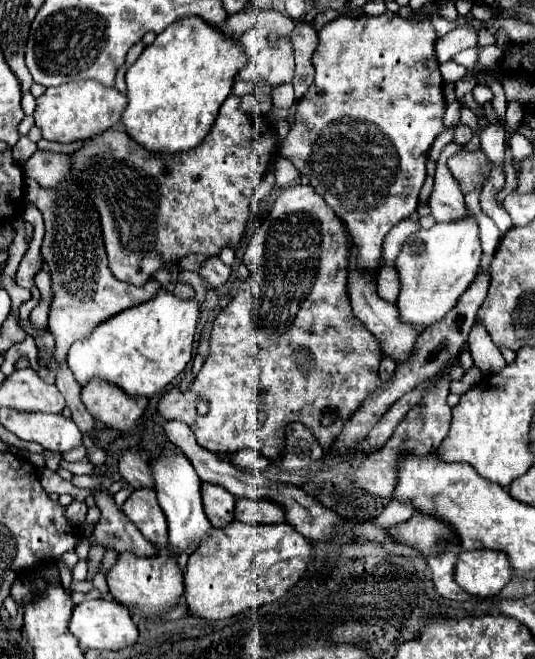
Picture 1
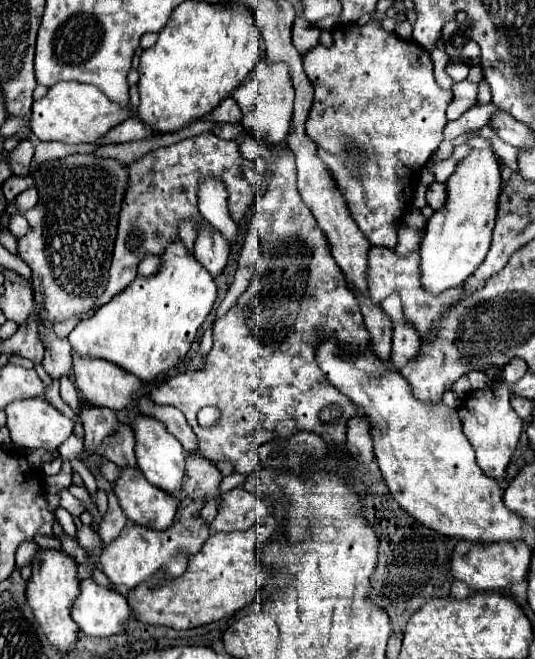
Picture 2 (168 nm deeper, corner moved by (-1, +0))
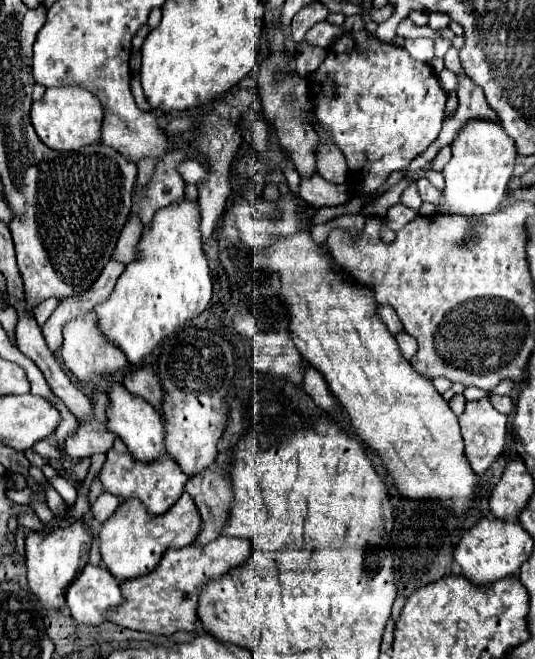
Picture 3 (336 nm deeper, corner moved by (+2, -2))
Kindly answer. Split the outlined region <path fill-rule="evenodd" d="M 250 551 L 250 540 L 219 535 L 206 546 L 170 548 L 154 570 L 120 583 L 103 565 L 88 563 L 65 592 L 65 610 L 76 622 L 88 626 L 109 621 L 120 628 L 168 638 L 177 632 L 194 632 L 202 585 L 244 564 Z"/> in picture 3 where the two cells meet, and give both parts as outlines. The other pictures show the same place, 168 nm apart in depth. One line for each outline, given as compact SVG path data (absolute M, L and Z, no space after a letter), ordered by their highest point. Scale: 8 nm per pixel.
M221 535L206 546L170 548L161 556L154 570L119 583L124 600L119 606L109 609L105 619L120 628L168 638L177 632L194 632L202 585L244 564L250 551L250 540Z
M87 564L79 576L72 580L65 592L65 610L76 620L76 622L88 626L97 626L106 621L105 614L114 606L119 606L124 600L119 583L108 572L103 565L95 566Z

